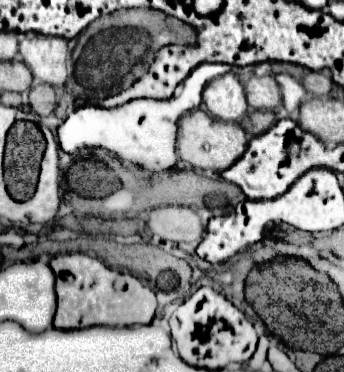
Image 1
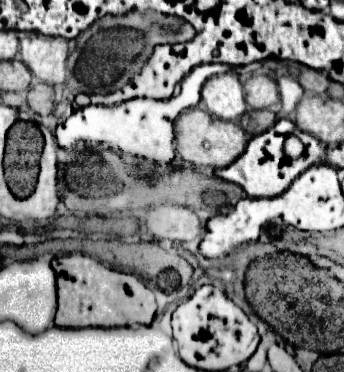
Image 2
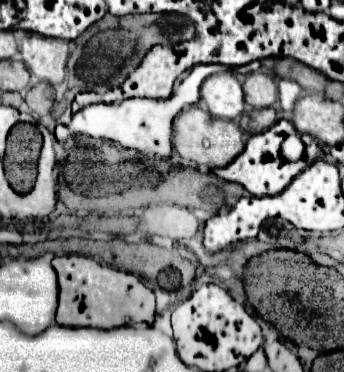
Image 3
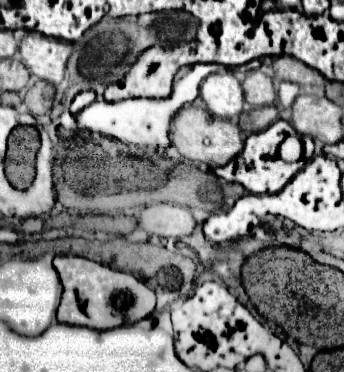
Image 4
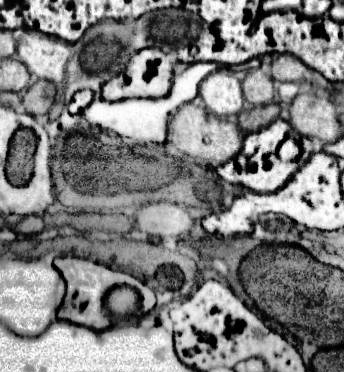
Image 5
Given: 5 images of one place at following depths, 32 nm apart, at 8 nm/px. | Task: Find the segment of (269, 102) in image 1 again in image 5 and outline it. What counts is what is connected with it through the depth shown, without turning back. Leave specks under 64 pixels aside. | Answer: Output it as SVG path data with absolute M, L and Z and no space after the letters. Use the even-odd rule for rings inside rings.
M250 70L242 82L242 88L244 88L244 98L250 104L268 104L274 100L272 78L268 84L268 76L260 70Z

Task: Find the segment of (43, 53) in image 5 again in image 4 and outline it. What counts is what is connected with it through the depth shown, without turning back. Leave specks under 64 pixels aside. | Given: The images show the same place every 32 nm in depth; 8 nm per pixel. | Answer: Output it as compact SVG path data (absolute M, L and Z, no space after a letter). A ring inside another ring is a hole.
M26 32L18 44L20 62L30 74L50 84L60 84L64 78L66 62L72 54L72 46L58 38L48 38L40 32Z

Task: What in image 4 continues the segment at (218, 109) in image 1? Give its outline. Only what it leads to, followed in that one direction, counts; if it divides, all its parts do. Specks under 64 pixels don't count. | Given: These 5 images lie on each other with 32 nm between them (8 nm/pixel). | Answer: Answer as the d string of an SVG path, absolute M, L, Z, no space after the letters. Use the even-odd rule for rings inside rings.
M232 72L210 74L200 86L200 96L206 102L208 112L220 118L238 116L244 108L242 86Z

